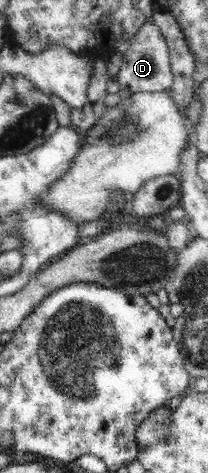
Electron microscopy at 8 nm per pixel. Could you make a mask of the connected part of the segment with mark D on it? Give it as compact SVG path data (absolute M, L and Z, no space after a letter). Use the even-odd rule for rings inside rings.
M146 20L132 37L129 48L124 52L116 79L122 91L128 91L132 95L136 92L164 91L172 87L174 74L171 70L168 42L154 20Z

